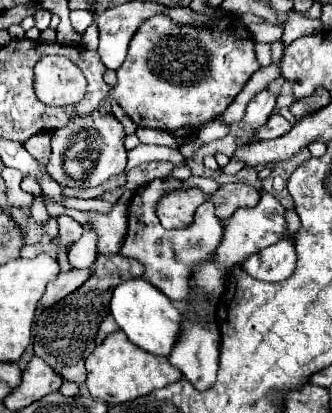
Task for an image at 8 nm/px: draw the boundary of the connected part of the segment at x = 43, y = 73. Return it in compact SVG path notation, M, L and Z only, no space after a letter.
M46 56L34 66L36 96L48 106L74 106L84 100L86 78L82 70L64 56Z

